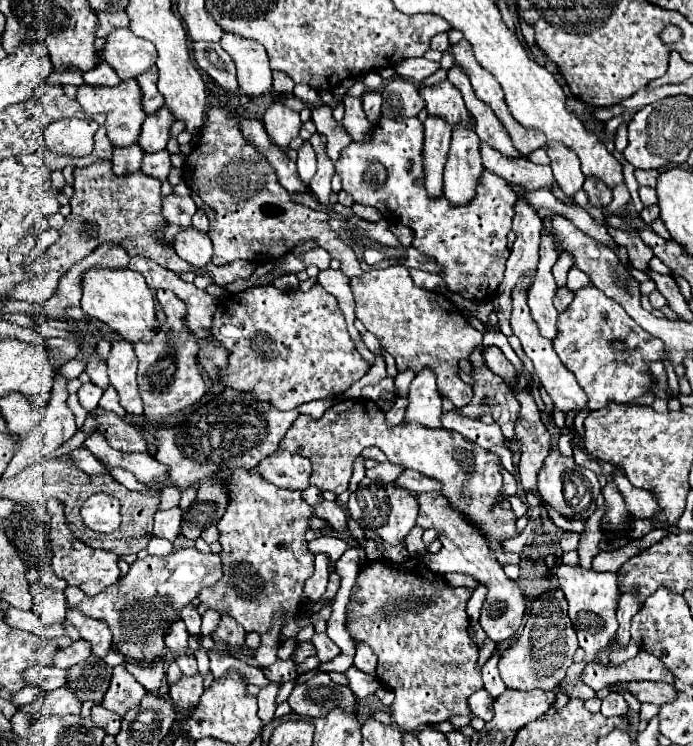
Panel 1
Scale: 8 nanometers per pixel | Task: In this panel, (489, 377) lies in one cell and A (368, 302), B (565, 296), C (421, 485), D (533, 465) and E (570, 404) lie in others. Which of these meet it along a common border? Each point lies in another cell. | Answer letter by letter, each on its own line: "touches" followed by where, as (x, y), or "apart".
A: touches (471, 398)
B: apart
C: apart
D: touches (519, 412)
E: apart

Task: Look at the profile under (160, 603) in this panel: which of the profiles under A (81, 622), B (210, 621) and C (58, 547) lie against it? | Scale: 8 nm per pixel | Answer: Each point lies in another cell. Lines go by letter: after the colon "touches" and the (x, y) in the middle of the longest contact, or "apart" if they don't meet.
A: touches (95, 619)
B: apart
C: touches (96, 593)

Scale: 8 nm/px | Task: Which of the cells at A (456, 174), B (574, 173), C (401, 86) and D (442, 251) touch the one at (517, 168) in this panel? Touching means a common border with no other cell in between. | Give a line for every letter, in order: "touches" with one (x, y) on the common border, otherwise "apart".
A: touches (479, 156)
B: touches (552, 173)
C: apart
D: touches (496, 174)

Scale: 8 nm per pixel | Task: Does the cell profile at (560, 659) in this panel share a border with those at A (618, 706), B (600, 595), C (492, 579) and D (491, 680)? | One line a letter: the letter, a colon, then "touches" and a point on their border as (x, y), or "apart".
A: apart
B: touches (569, 616)
C: touches (523, 620)
D: touches (500, 673)

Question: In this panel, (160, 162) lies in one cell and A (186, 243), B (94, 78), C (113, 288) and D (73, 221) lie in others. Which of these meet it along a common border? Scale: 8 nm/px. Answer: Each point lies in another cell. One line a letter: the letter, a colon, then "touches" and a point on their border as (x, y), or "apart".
A: apart
B: apart
C: apart
D: touches (150, 176)

